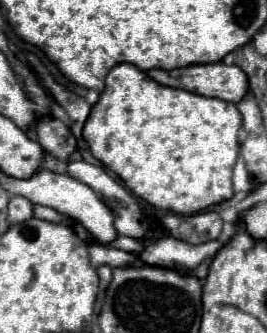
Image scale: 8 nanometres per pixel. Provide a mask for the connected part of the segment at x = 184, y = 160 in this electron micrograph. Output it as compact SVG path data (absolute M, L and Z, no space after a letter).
M117 64L83 126L91 154L115 172L147 204L177 214L195 214L233 196L233 166L239 156L241 114L233 102L173 90L149 80L131 64Z

